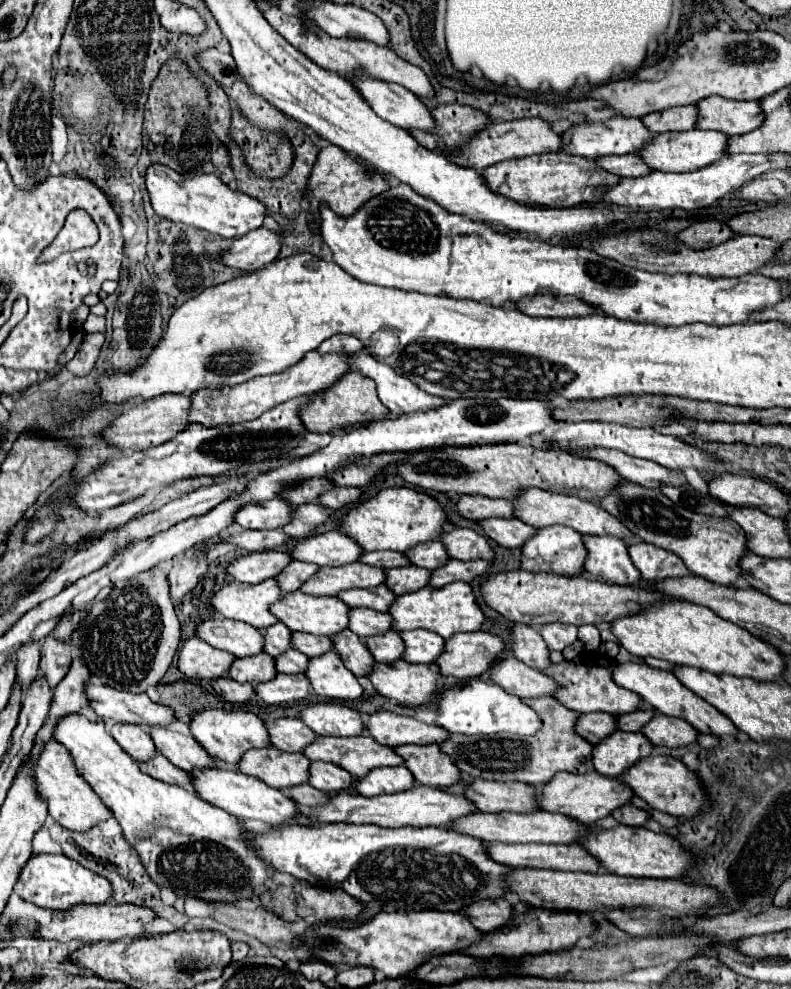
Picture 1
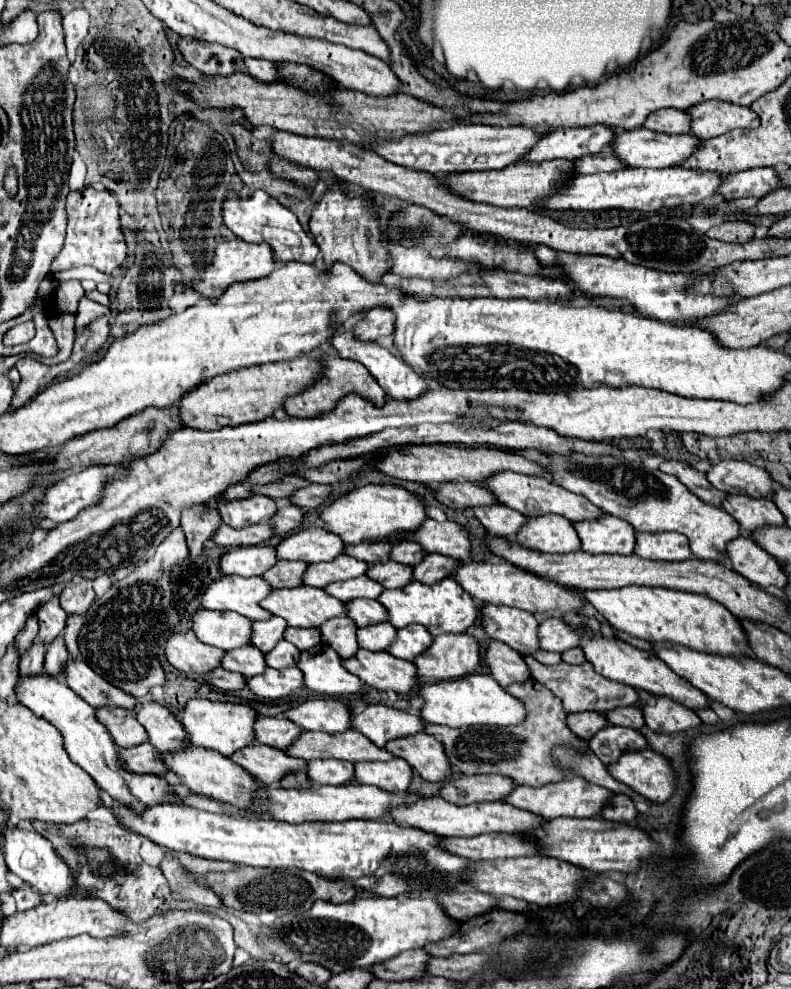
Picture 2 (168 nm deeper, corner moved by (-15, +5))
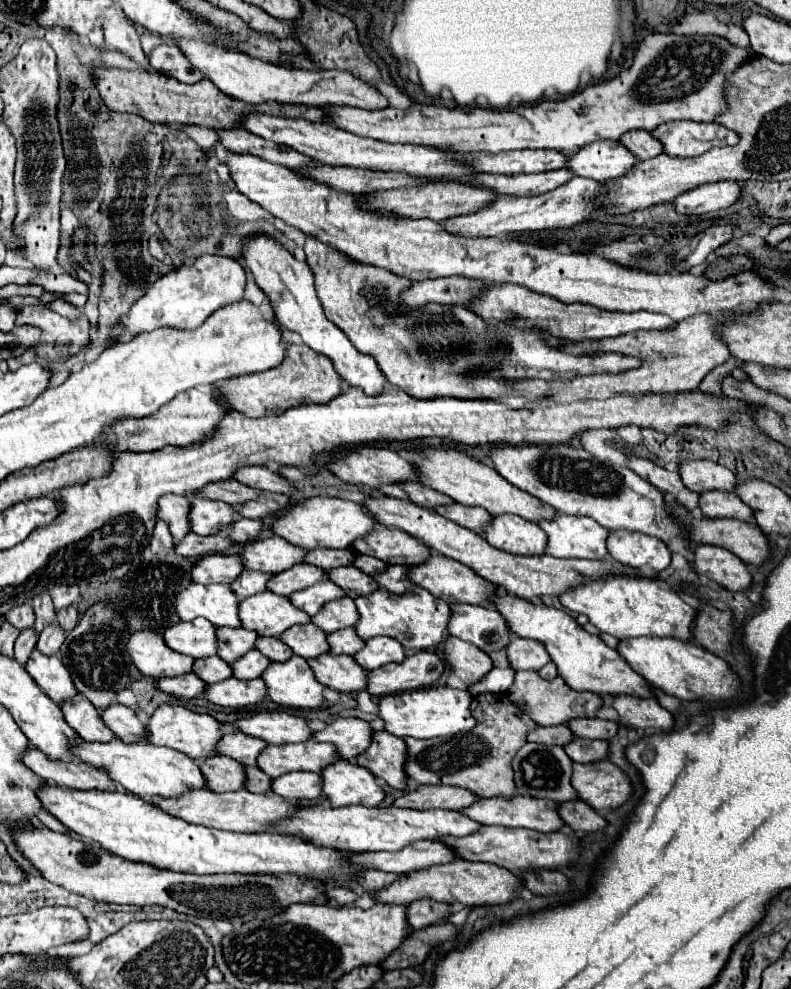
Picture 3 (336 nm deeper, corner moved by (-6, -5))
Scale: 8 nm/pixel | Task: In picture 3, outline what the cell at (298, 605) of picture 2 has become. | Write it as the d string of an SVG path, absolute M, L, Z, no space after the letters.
M254 594L246 600L240 602L238 608L238 616L242 618L242 628L246 630L254 630L258 632L258 636L280 636L284 630L288 630L294 624L308 624L310 616L302 610L298 610L296 606L290 604L290 600L286 596L278 596L278 594Z

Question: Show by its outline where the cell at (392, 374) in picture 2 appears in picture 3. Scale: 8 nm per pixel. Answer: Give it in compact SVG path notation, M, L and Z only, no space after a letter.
M268 236L248 238L248 242L244 244L244 262L248 268L252 268L256 284L270 298L278 324L286 326L292 332L298 332L306 346L310 346L314 352L330 358L336 372L340 374L340 378L346 380L350 386L358 386L366 394L380 394L384 390L386 378L380 372L374 358L360 354L352 346L352 342L346 338L346 334L324 316L322 304L314 290L314 276L306 262L298 262L286 248L282 248L276 240L268 238Z

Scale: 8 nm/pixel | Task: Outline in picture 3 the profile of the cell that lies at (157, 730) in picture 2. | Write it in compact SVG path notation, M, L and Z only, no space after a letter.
M110 704L106 710L102 710L102 722L124 742L138 742L146 738L144 724L138 722L134 710L122 706L122 704Z

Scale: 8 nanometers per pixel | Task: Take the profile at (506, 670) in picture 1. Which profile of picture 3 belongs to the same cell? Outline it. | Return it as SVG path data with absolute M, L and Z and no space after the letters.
M446 638L444 656L452 674L456 674L464 684L474 684L486 674L486 670L492 670L492 660L486 652L458 638Z

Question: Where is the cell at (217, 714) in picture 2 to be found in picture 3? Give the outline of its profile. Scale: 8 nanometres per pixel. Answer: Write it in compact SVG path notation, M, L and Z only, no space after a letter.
M162 704L154 714L150 716L150 722L146 724L146 740L154 746L166 746L172 750L178 750L190 758L208 758L214 754L214 746L220 740L220 722L214 720L208 714L196 714L182 706L170 706Z

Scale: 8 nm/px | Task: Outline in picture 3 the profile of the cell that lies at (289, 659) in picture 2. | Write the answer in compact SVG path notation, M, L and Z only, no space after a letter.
M250 650L250 654L244 654L242 658L238 658L238 662L230 664L230 668L232 668L234 678L252 680L252 678L258 678L262 670L266 670L268 664L270 660L266 656L262 656L258 650Z

